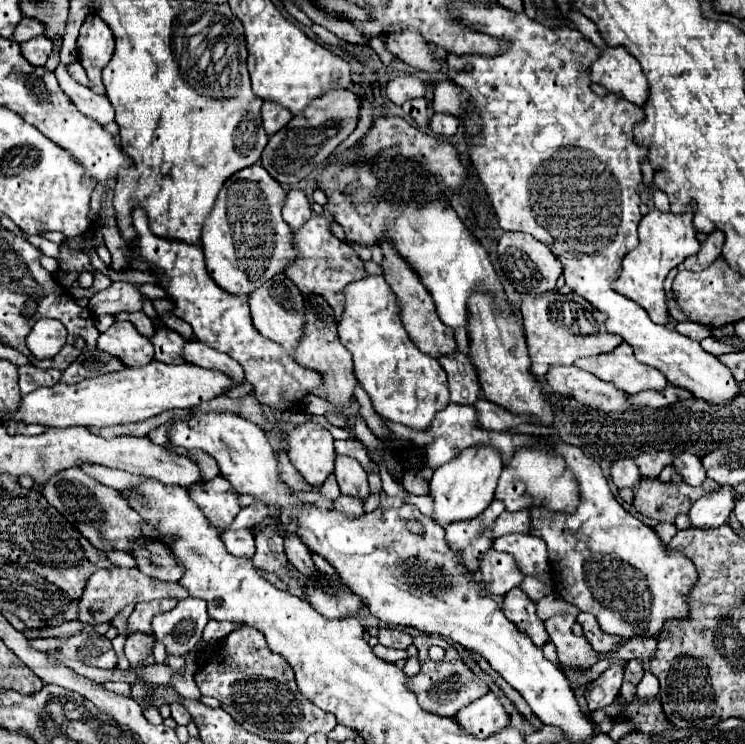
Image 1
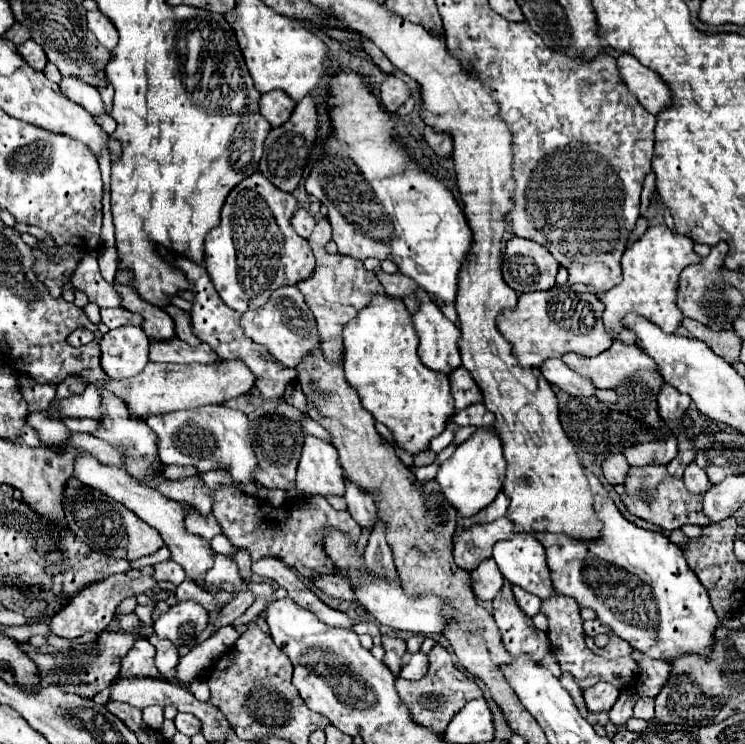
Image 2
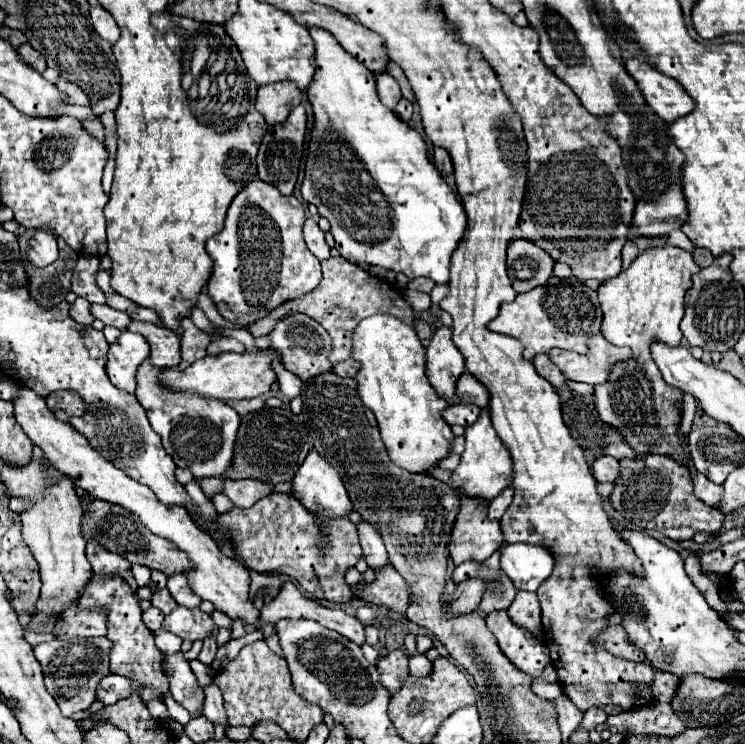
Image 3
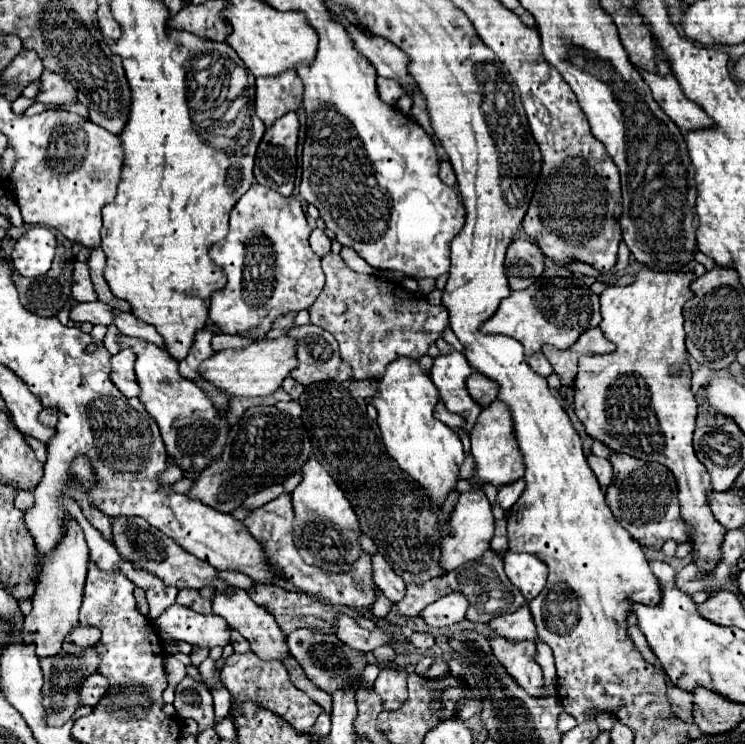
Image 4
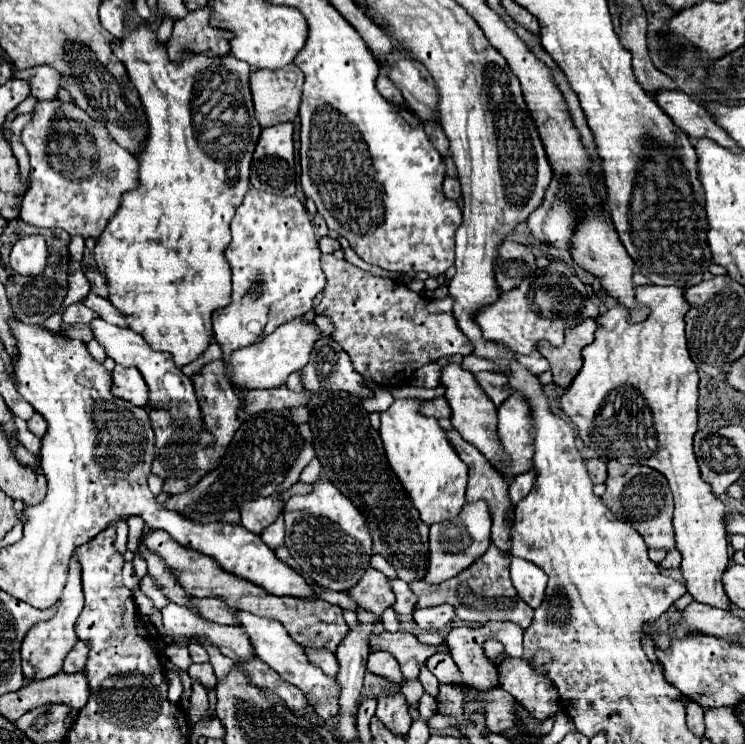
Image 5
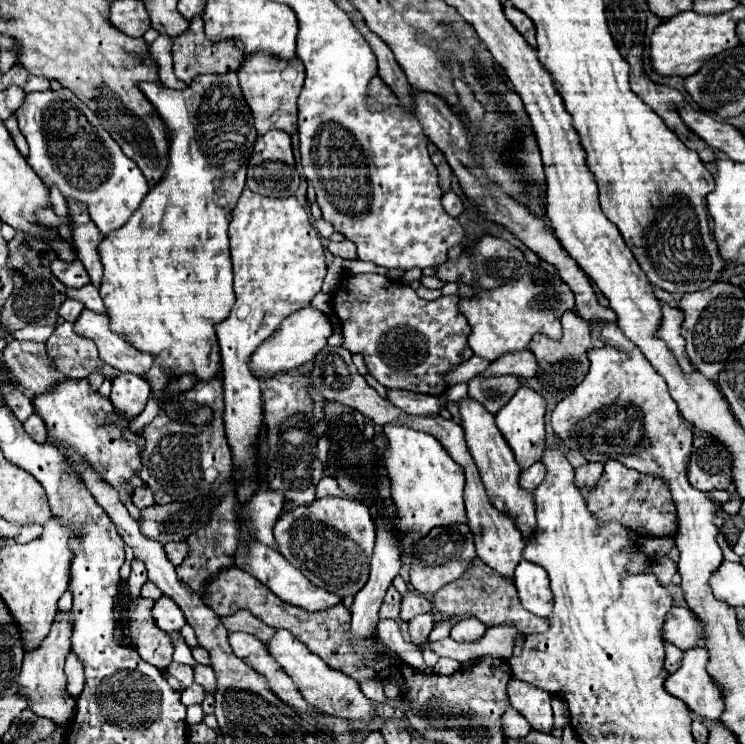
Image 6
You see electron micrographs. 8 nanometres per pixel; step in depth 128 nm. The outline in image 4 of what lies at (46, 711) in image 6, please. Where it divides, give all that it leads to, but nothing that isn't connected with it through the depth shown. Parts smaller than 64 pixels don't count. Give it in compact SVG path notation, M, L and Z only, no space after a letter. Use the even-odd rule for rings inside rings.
M68 514L64 520L64 536L58 540L54 550L44 554L44 572L36 582L36 594L32 598L32 612L24 618L22 636L28 644L36 646L36 654L52 656L58 654L64 636L78 624L78 610L82 602L84 580L88 574L88 546L78 520Z

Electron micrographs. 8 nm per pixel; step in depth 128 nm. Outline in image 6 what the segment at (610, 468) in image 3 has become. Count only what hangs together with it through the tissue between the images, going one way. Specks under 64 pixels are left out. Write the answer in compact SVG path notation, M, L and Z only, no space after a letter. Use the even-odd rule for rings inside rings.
M586 462L584 466L576 468L576 486L580 488L594 488L604 472L604 464L600 462Z

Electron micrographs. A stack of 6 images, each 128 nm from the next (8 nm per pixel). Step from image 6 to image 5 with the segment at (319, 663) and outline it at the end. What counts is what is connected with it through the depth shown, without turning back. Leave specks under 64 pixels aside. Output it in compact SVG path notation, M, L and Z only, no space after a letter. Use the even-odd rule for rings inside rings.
M238 610L234 616L238 618L240 628L244 628L244 632L248 634L248 638L252 642L252 648L254 648L254 654L262 662L272 666L286 682L298 686L322 720L328 720L328 718L338 714L338 682L334 678L324 676L324 672L320 668L316 668L308 662L300 644L296 644L290 638L290 634L284 630L284 626L278 620L260 618L256 614L248 614L248 612L242 612L242 610Z

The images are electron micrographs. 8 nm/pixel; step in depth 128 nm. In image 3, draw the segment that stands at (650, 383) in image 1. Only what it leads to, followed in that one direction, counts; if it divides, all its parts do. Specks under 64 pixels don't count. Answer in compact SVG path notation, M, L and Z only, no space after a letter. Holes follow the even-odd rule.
M596 334L588 342L588 354L576 354L568 350L554 348L548 356L562 370L568 380L586 382L590 386L606 384L610 370L622 362L630 360L630 348L620 348L604 340L602 334Z

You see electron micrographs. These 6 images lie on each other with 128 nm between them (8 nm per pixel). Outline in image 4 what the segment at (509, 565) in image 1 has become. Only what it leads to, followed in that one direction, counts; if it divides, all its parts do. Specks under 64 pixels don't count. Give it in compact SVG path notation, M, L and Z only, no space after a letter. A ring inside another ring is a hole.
M450 592L440 600L428 604L420 616L426 620L426 624L442 628L462 622L466 618L466 610L468 610L468 598L462 592Z

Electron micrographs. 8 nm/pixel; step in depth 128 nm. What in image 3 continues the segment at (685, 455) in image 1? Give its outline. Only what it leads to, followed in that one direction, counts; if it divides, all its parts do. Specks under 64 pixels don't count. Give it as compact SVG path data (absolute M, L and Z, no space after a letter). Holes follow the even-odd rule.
M696 472L692 476L692 486L694 486L694 496L700 498L704 504L708 506L714 506L720 502L720 494L722 494L722 486L716 486L712 484L704 474Z

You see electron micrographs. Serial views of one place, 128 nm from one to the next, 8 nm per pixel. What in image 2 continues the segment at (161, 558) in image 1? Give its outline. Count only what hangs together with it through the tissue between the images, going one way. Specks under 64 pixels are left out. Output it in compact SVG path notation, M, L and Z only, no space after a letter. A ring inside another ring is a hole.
M168 558L168 560L154 566L154 578L158 582L164 580L164 582L172 582L172 584L178 586L180 582L186 580L186 572L184 572L184 568L180 568L180 564L176 564Z

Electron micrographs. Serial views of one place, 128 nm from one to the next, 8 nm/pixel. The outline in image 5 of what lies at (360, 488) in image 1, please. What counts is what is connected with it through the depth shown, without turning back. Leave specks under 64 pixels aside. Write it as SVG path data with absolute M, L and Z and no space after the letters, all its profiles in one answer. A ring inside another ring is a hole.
M400 578L390 580L390 586L392 586L392 592L396 594L396 602L394 602L392 608L398 614L412 614L414 604L416 604L416 596L412 594L410 586L404 580L400 580Z

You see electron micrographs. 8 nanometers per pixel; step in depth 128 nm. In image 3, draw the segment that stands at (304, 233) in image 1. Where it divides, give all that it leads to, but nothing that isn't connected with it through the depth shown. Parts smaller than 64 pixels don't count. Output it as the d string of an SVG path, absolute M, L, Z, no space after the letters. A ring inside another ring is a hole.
M328 258L322 262L322 280L320 284L304 294L300 300L290 300L286 304L280 306L284 310L284 314L288 312L304 312L310 318L314 318L332 338L332 352L328 356L330 364L332 364L332 372L342 376L342 378L352 378L358 372L358 364L350 358L350 346L352 346L352 328L356 328L356 324L372 314L394 314L396 318L412 324L414 312L412 308L406 304L404 296L388 282L384 282L382 278L376 278L368 272L364 272L358 264L350 264L344 258Z

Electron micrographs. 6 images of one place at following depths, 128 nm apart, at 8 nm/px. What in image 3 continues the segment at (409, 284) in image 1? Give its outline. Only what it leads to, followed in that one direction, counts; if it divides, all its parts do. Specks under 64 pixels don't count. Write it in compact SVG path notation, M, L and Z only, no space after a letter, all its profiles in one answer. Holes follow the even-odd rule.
M438 328L426 348L426 374L436 392L440 392L440 396L444 396L450 404L458 402L454 388L464 370L464 356L452 342L452 328Z

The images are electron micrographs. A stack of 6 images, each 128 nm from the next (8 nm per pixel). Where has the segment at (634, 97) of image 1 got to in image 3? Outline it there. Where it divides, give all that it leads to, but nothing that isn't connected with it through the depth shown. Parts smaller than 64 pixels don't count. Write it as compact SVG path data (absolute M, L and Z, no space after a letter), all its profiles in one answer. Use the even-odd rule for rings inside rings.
M638 58L626 60L628 74L636 80L646 104L664 120L672 122L694 108L694 100L684 92L684 88L670 76L658 72L650 64L640 62Z

